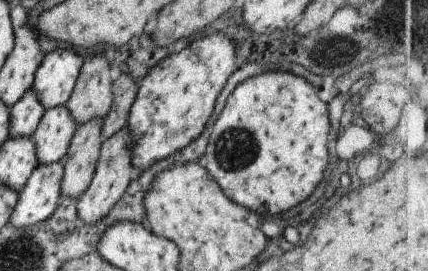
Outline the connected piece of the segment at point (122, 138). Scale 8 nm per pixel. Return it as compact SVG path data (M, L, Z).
M126 125L111 134L100 145L99 157L96 161L93 177L76 201L77 215L84 224L92 226L92 223L95 223L109 212L114 203L123 195L131 178L139 174L130 160L131 146L131 134Z

